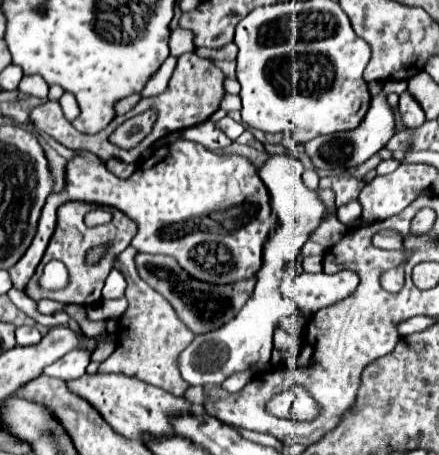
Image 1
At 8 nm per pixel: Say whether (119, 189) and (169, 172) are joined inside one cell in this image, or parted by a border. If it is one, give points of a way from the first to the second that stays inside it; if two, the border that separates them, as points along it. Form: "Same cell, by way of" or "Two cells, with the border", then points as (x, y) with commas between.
Same cell, by way of (139, 196), (167, 177)

